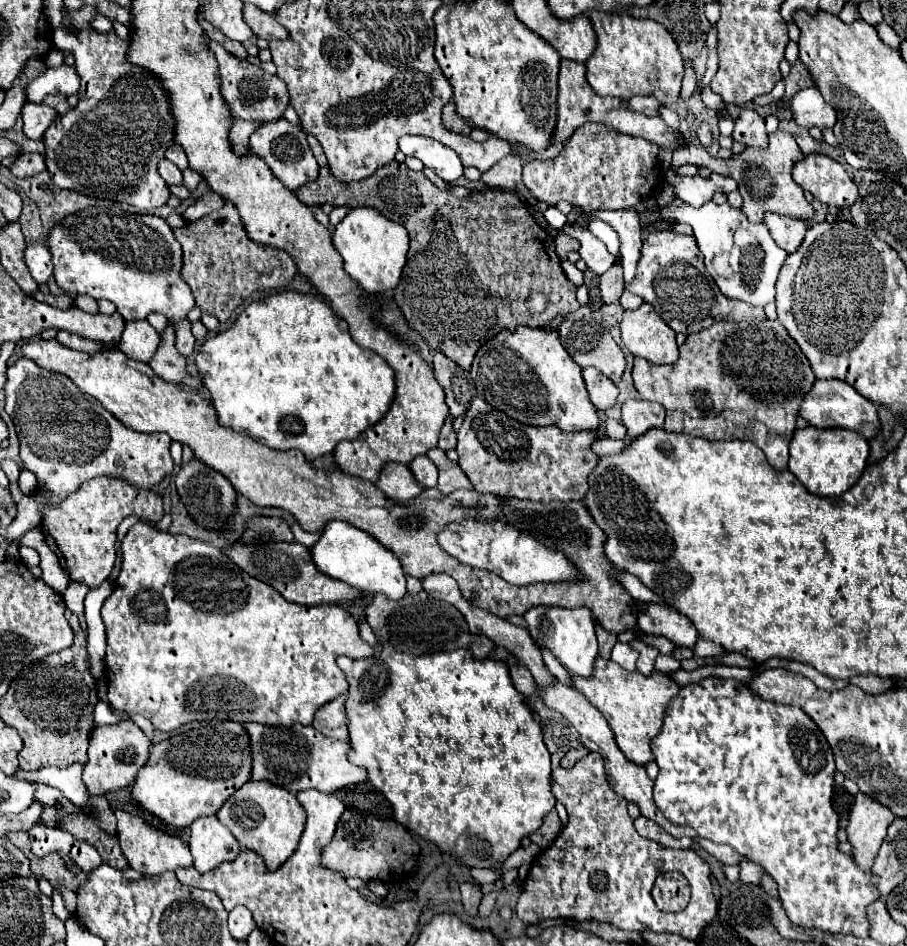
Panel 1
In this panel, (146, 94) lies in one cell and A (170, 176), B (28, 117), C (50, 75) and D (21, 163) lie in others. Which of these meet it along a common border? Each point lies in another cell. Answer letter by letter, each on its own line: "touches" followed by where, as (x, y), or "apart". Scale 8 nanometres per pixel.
A: touches (159, 173)
B: touches (50, 125)
C: touches (78, 77)
D: touches (44, 161)

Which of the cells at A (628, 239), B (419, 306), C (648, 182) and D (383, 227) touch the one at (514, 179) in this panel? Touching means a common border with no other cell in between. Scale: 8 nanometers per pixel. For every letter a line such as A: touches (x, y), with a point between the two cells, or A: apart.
A: apart
B: touches (516, 193)
C: touches (526, 185)
D: apart

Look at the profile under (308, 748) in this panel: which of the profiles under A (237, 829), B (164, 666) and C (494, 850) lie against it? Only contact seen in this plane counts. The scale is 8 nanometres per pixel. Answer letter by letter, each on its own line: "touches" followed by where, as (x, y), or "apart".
A: touches (274, 785)
B: touches (277, 725)
C: touches (353, 763)

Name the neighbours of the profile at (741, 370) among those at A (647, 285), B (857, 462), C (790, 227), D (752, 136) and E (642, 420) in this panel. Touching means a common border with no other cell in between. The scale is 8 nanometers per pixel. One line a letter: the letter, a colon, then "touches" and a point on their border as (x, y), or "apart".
A: touches (726, 321)
B: touches (788, 448)
C: apart
D: apart
E: touches (658, 403)

